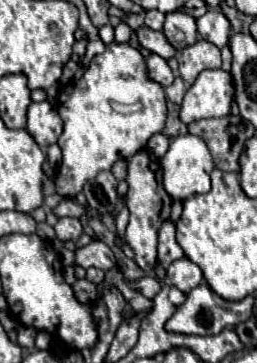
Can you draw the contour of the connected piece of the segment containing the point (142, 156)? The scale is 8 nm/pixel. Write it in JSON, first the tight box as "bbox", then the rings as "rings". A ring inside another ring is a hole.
{"bbox":[125,149,171,271],"rings":[[[143,149],[137,155],[133,155],[127,161],[127,209],[129,209],[129,225],[125,231],[125,239],[135,251],[135,263],[143,269],[149,271],[157,263],[157,231],[165,219],[169,219],[171,213],[171,197],[163,189],[163,185],[157,181],[157,175],[151,169],[149,163],[149,153]]]}

